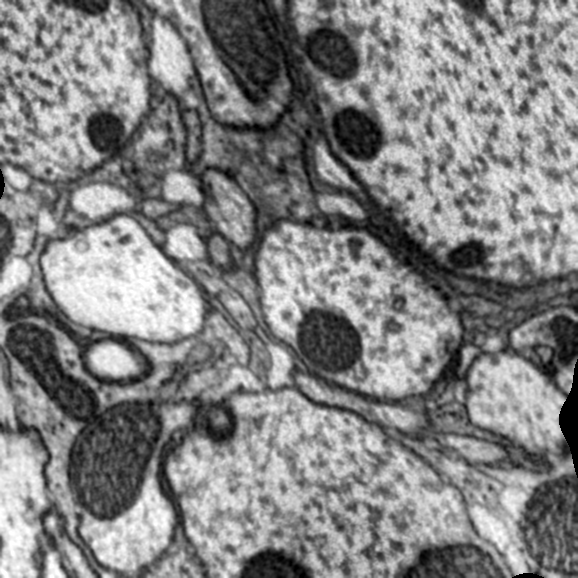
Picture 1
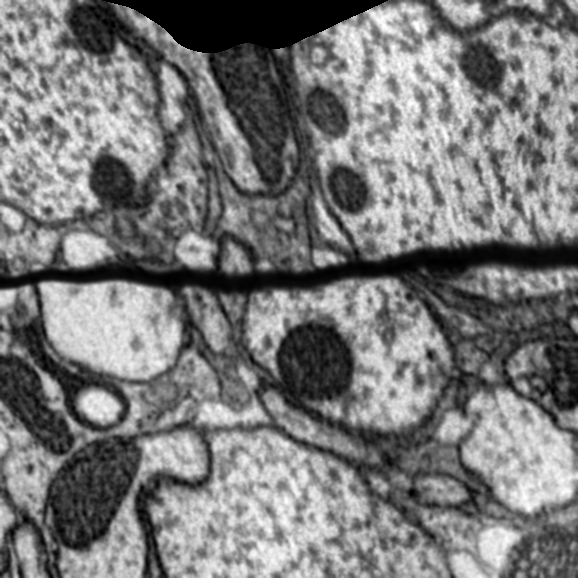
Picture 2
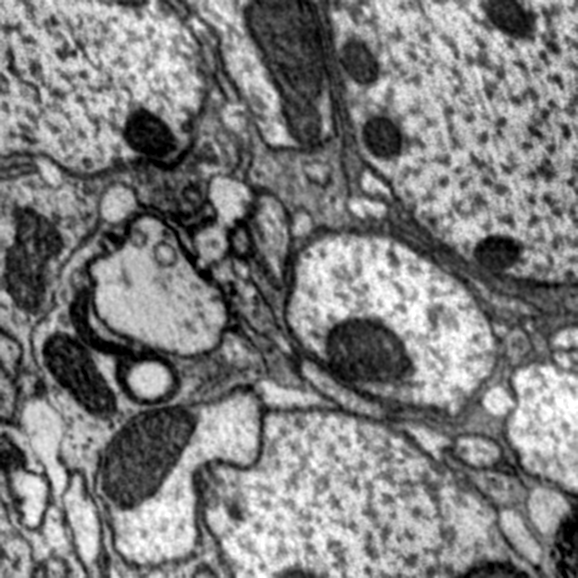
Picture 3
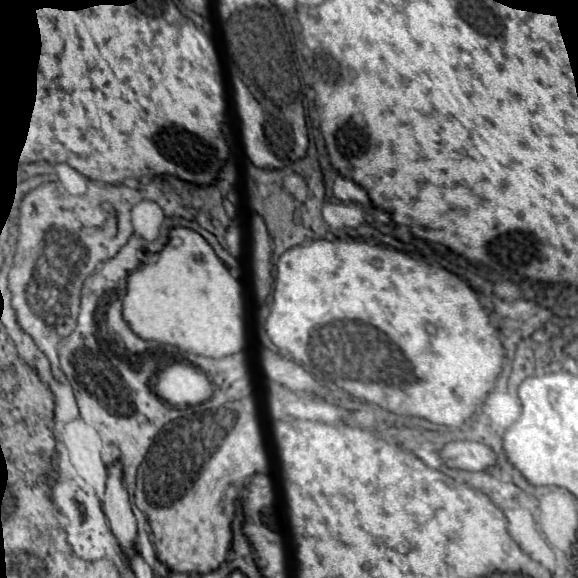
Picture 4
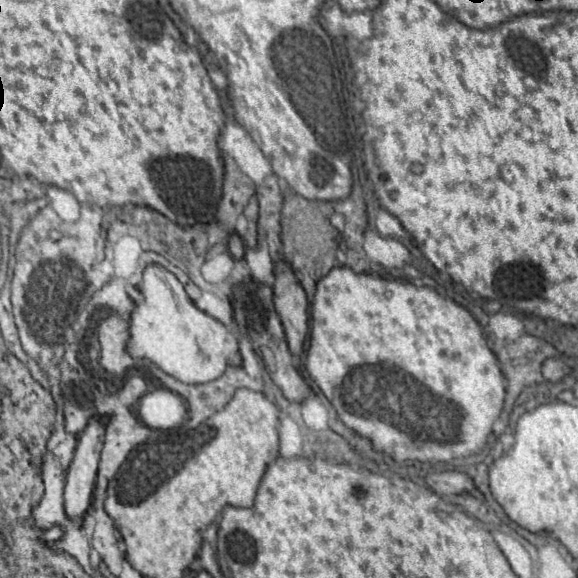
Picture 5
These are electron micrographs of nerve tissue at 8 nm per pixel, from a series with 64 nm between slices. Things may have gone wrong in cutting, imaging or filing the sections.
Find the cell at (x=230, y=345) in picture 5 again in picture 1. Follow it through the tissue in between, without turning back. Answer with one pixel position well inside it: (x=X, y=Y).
(x=109, y=276)

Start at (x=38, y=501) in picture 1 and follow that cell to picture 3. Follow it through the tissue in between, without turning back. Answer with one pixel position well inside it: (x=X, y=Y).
(x=33, y=491)

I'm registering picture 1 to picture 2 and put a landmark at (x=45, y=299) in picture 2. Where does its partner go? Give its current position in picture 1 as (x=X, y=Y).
(x=58, y=280)

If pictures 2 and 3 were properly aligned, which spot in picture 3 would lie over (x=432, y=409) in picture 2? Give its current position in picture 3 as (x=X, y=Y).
(x=477, y=383)

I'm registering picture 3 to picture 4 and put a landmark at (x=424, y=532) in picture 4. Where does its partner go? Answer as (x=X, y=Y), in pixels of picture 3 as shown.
(x=426, y=525)

